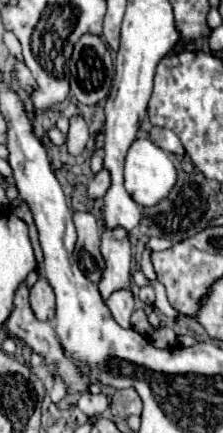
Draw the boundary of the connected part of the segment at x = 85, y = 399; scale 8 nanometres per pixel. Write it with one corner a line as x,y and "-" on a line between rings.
89,391
81,393
79,395
79,401
77,401
77,407
87,415
87,417
93,417
93,415
101,415
107,411
109,407
109,399
99,393
99,395
91,395

